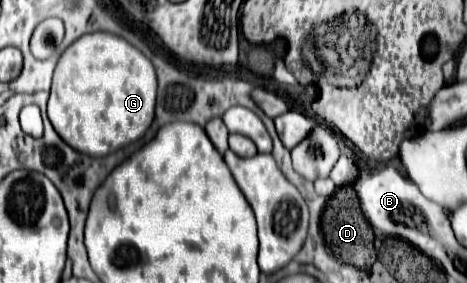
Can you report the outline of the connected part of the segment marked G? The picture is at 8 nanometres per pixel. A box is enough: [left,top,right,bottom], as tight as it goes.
[48,34,156,156]

